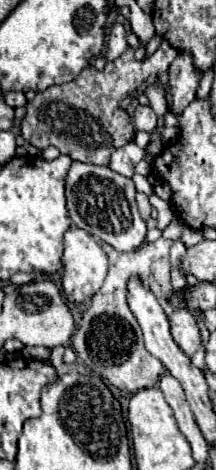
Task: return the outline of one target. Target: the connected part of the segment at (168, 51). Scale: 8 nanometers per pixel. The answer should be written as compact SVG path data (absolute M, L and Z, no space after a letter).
M162 42L148 60L136 60L134 52L128 50L116 60L106 62L104 70L86 66L76 80L36 92L36 98L26 104L26 116L22 120L24 140L38 150L56 146L60 154L66 154L72 160L106 166L112 150L124 146L134 138L130 118L126 112L118 110L118 102L126 94L136 92L136 88L148 76L166 72L176 54L178 52L168 42Z

